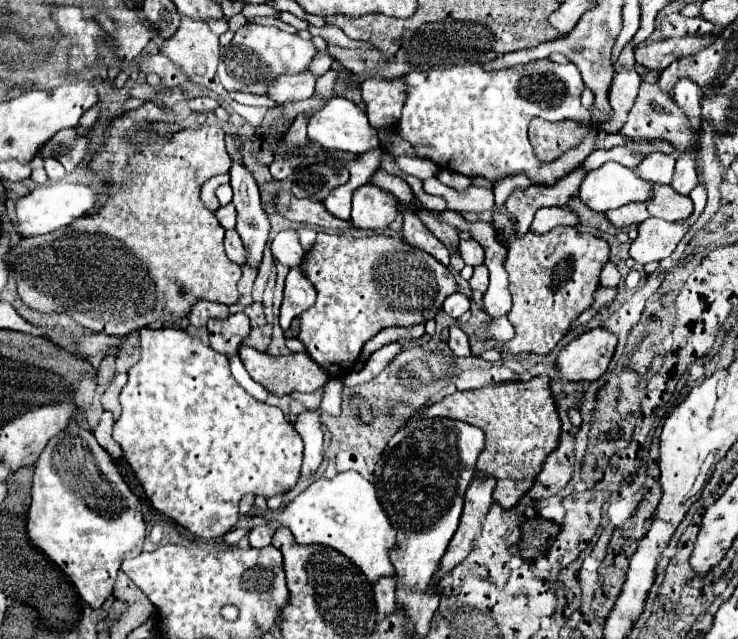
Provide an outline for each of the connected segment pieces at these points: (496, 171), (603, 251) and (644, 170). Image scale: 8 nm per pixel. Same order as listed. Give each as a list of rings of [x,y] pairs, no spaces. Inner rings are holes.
[[[543,59],[491,73],[466,63],[425,73],[411,71],[403,79],[409,91],[397,133],[415,147],[417,157],[431,159],[439,167],[467,177],[487,177],[493,183],[505,175],[527,173],[535,185],[551,185],[595,151],[597,133],[589,133],[579,147],[569,149],[553,163],[541,163],[527,139],[527,125],[533,117],[575,119],[589,125],[591,113],[579,101],[585,85],[573,63],[557,65]]]
[[[493,213],[491,217],[497,235],[507,241],[507,259],[505,269],[509,273],[509,291],[513,295],[513,309],[507,315],[511,325],[515,327],[515,339],[505,343],[505,351],[519,355],[523,353],[537,353],[547,355],[567,333],[569,323],[577,319],[587,307],[593,303],[593,293],[599,287],[599,275],[605,263],[609,261],[609,245],[603,239],[597,239],[591,233],[581,233],[573,227],[555,227],[545,235],[527,231],[525,235],[515,233],[515,221],[511,221],[503,213]]]
[[[651,153],[637,167],[639,175],[661,185],[669,185],[673,177],[673,155],[667,153]]]

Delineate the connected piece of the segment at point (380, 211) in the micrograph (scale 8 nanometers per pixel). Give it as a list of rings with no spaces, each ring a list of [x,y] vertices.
[[[365,183],[353,195],[351,223],[357,229],[385,229],[397,217],[397,199],[377,185]]]

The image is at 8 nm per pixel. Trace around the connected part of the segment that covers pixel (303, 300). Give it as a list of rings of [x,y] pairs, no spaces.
[[[291,267],[285,279],[285,297],[283,297],[281,315],[279,315],[279,323],[283,331],[287,331],[291,321],[299,313],[309,309],[313,301],[315,301],[315,287],[309,283],[309,279],[303,275],[299,267]]]

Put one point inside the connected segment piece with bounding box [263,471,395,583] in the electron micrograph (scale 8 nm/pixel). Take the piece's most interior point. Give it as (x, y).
(344, 513)

